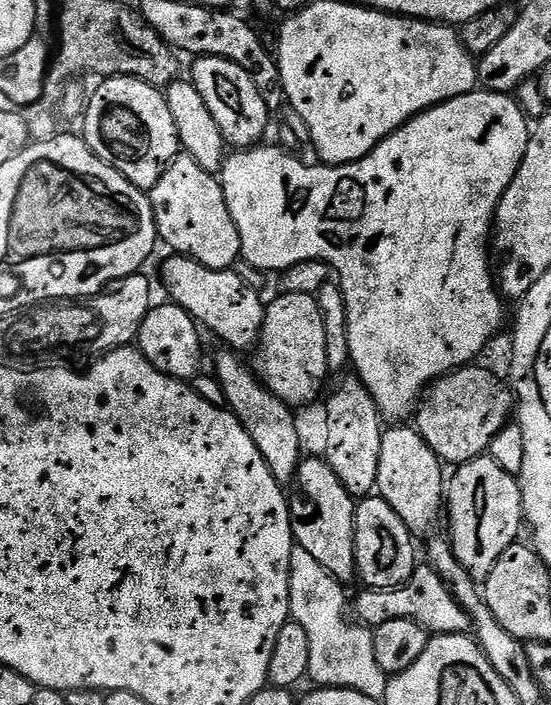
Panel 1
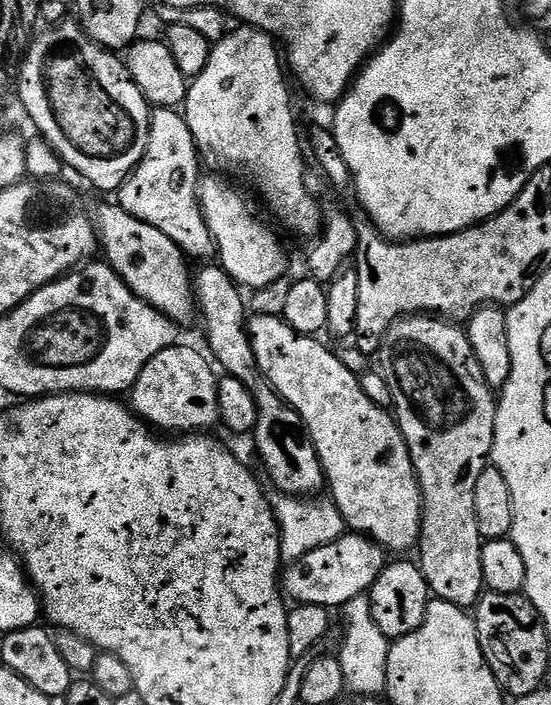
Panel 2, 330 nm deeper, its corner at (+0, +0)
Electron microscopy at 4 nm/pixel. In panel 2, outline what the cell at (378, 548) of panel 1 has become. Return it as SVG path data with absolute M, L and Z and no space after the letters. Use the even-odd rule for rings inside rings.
M345 534L316 550L305 552L301 560L293 560L283 569L282 592L296 604L313 604L329 610L343 609L351 599L365 595L386 567L385 549L359 534Z

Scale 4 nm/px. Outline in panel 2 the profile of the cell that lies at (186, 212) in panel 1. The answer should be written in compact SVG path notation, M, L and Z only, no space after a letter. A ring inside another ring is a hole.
M153 107L144 160L125 180L118 193L120 207L134 218L162 230L162 234L173 240L188 258L211 257L216 250L214 238L204 221L204 211L200 209L200 163L200 149L183 115L174 108Z

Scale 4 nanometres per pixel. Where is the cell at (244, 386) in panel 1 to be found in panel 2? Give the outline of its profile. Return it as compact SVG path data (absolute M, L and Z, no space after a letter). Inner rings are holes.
M116 202L104 204L94 212L94 224L98 229L99 243L102 248L104 244L104 252L108 255L108 267L123 278L124 284L139 300L145 300L173 322L197 315L194 280L190 272L188 276L189 261L180 247L166 238L166 234L162 234L162 230L134 218Z

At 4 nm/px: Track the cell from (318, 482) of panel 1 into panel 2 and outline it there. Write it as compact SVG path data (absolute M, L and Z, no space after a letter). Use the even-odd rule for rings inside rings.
M219 266L204 268L194 276L194 295L198 305L199 319L204 319L204 332L208 335L208 348L211 359L224 367L229 376L238 378L248 387L250 394L256 396L258 406L258 422L254 439L256 452L272 479L277 493L308 498L319 488L325 487L324 468L316 453L316 447L304 431L304 423L297 412L285 400L280 399L276 389L267 380L256 364L252 339L248 336L248 320L246 319L246 300L235 280L231 280L227 272Z

